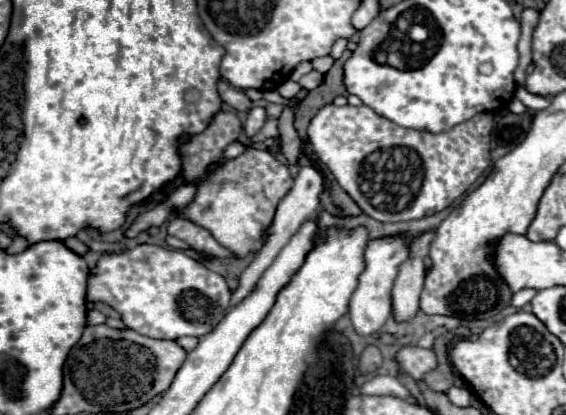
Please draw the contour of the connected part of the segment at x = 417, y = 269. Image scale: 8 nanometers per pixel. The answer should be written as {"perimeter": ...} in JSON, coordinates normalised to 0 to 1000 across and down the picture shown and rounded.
{"perimeter":[[[767,554],[742,564],[728,588],[724,622],[707,641],[703,670],[693,699],[693,761],[700,776],[724,776],[739,752],[739,718],[749,684],[749,622],[756,617]]]}

